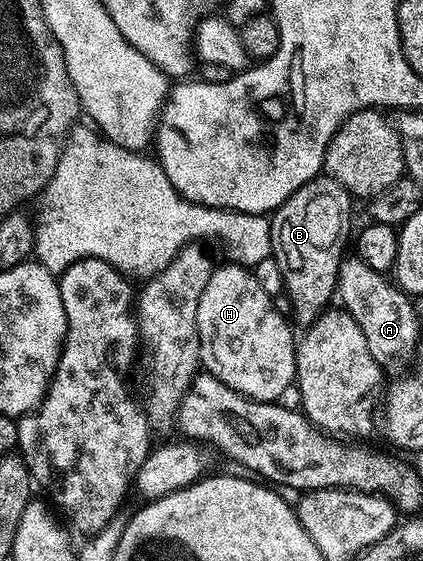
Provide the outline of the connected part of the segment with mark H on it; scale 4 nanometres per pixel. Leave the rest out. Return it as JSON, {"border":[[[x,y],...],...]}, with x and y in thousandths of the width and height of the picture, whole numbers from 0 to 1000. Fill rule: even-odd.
{"border":[[[546,467],[532,472],[504,483],[478,531],[468,531],[463,572],[480,661],[596,713],[660,715],[700,676],[704,606],[690,601],[693,579],[652,551],[645,529],[610,510],[584,476]]]}

